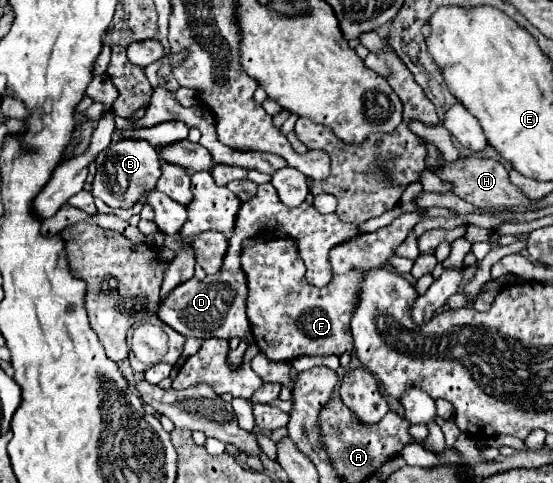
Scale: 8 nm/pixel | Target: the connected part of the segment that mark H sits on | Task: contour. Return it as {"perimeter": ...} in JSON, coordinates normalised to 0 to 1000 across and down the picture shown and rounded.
{"perimeter":[[[846,325],[846,329],[828,329],[825,337],[807,337],[796,354],[792,366],[817,379],[821,383],[821,400],[854,420],[857,429],[901,429],[901,424],[915,424],[915,429],[929,429],[929,424],[955,424],[955,408],[937,395],[922,371],[919,371],[919,354],[911,350],[908,337],[890,333],[890,329],[864,329],[864,325]]]}

